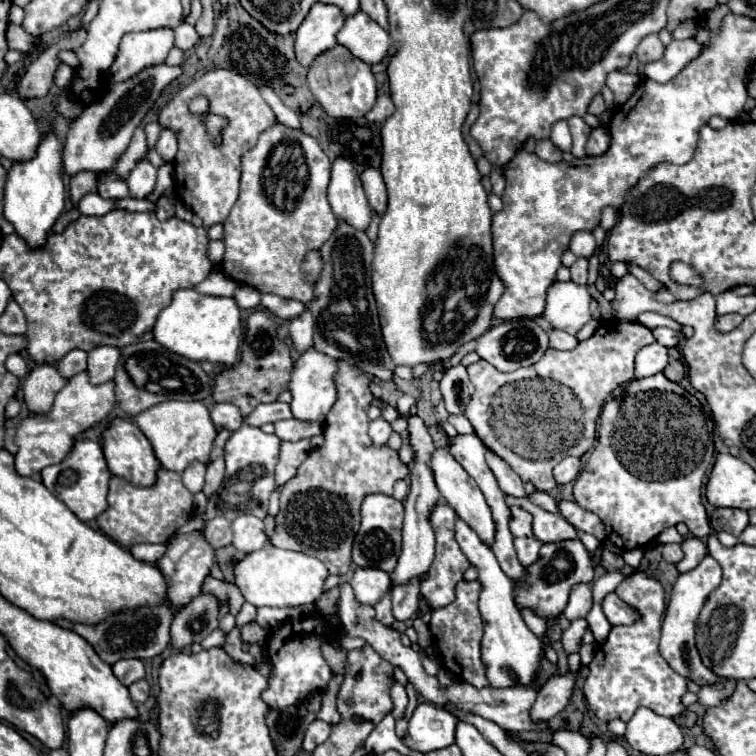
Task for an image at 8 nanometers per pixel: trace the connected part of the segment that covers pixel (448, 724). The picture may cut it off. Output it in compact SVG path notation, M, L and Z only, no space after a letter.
M420 703L408 721L408 731L402 737L402 743L420 753L444 749L454 743L456 723L456 715L448 709Z

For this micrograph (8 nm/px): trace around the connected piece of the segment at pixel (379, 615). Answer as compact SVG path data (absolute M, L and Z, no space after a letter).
M386 593L384 599L378 605L374 605L374 609L376 609L376 621L384 623L386 627L394 625L394 617L390 613L390 593Z

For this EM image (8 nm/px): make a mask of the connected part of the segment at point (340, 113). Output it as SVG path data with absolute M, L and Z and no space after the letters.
M336 45L314 59L314 63L308 69L308 87L316 97L316 101L320 103L320 107L330 117L358 119L364 117L376 103L376 81L370 71L370 65L356 59L342 45Z

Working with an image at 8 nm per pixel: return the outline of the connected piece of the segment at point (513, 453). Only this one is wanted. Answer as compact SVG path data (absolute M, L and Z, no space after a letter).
M606 319L600 321L600 327L588 341L578 343L572 351L548 349L538 363L512 373L496 371L496 367L480 359L466 369L474 385L474 393L468 407L464 409L464 417L472 423L474 433L482 439L482 443L498 457L502 457L522 477L524 483L532 481L538 491L552 491L556 487L556 481L552 477L552 469L556 467L556 463L560 463L560 459L568 455L582 457L592 447L596 421L606 397L616 387L634 379L636 353L644 345L650 345L654 341L656 339L652 331L636 321L630 323Z

